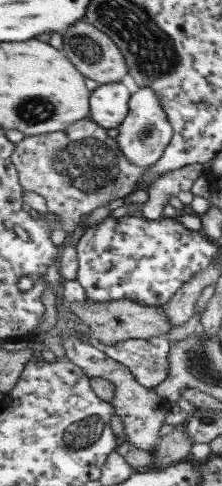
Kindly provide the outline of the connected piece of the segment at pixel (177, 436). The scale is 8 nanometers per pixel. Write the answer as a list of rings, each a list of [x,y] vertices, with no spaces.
[[[184,425],[176,426],[170,433],[162,436],[159,447],[154,451],[156,458],[152,468],[166,469],[184,461],[192,451],[192,440],[188,438]]]

